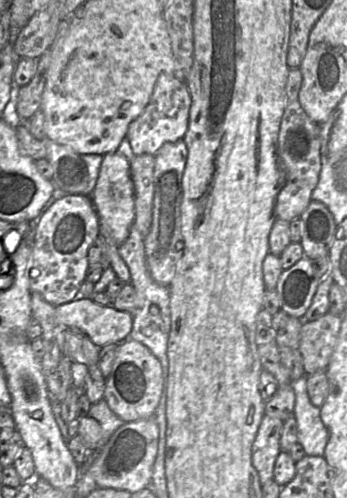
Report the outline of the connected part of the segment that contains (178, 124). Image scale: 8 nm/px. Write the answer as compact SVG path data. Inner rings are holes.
M161 73L147 106L129 124L126 133L134 155L155 155L163 144L183 139L188 129L190 106L191 96L187 84L179 81L174 74Z

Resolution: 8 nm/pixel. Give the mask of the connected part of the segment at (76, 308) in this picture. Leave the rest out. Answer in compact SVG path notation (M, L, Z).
M75 298L56 306L55 311L58 324L82 332L98 347L123 342L132 329L130 313L100 305L92 299Z

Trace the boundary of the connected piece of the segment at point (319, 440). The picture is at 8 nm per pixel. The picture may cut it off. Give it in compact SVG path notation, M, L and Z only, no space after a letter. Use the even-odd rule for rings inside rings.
M307 375L291 382L291 387L295 392L294 417L298 427L298 443L303 446L306 455L324 456L329 442L329 431L321 418L321 408L315 407L308 396L307 392Z

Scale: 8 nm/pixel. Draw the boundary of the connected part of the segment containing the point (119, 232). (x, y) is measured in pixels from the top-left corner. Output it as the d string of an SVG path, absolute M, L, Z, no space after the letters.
M119 153L103 155L96 186L91 200L100 219L100 225L106 228L118 247L125 242L135 220L134 185L131 179L130 162Z

